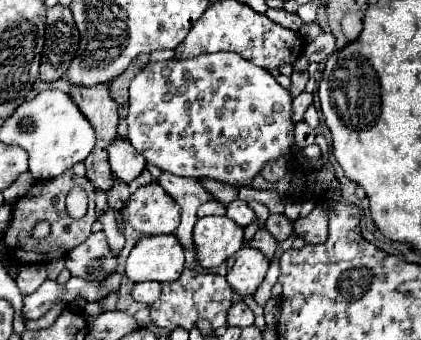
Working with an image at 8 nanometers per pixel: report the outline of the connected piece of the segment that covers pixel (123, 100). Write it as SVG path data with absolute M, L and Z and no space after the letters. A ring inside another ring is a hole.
M149 54L137 56L137 58L131 62L131 66L129 66L121 76L117 76L117 78L111 82L111 86L109 86L111 98L119 104L119 116L121 116L121 118L127 116L127 96L129 96L127 90L129 90L129 84L131 84L131 80L139 74L139 70L141 70L147 62L149 62Z

